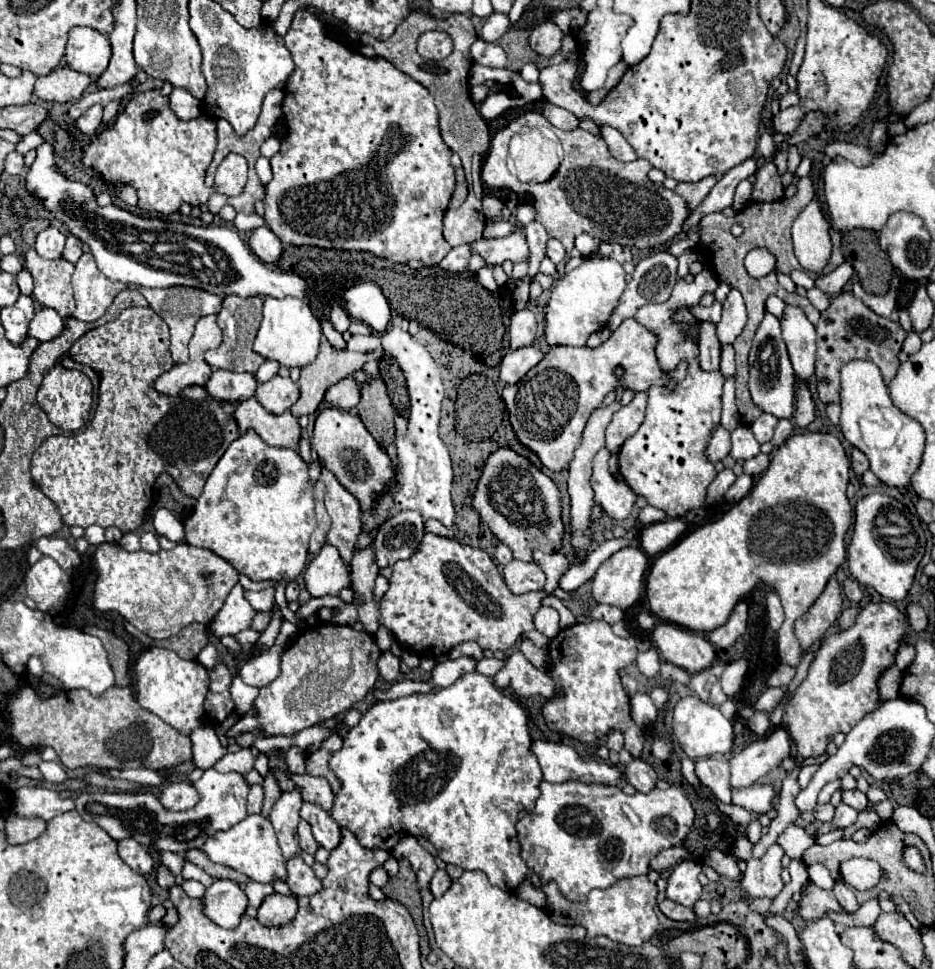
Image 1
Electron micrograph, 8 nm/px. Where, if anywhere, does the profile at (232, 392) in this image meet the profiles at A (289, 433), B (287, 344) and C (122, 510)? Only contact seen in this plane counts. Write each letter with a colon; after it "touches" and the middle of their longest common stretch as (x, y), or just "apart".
A: touches (245, 399)
B: apart
C: touches (218, 399)

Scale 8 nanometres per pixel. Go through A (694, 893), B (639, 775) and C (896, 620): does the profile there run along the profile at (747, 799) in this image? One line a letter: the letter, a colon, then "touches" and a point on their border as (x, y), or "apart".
A: apart
B: apart
C: touches (775, 799)

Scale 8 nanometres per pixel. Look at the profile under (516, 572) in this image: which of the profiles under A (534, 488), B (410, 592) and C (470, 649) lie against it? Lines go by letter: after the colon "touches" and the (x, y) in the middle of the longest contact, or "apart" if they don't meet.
A: touches (522, 560)
B: touches (528, 591)
C: apart

